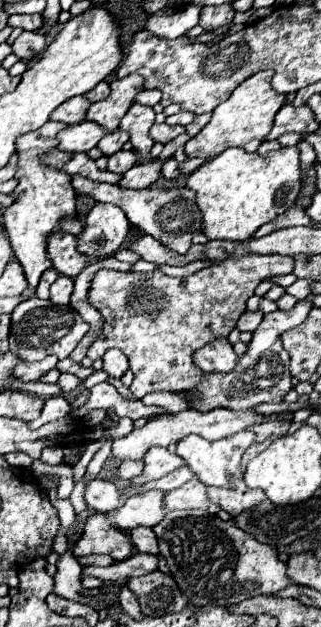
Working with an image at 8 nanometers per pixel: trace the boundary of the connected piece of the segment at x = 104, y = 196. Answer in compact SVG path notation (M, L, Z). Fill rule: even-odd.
M71 177L73 189L81 193L83 197L93 197L99 203L113 203L121 207L131 221L135 229L139 229L145 235L155 237L161 241L165 247L173 249L175 253L187 253L189 247L193 245L193 235L203 231L203 217L201 211L195 203L195 193L189 187L173 187L173 189L121 189L119 185L109 185L109 183L97 183L89 181L85 177Z

